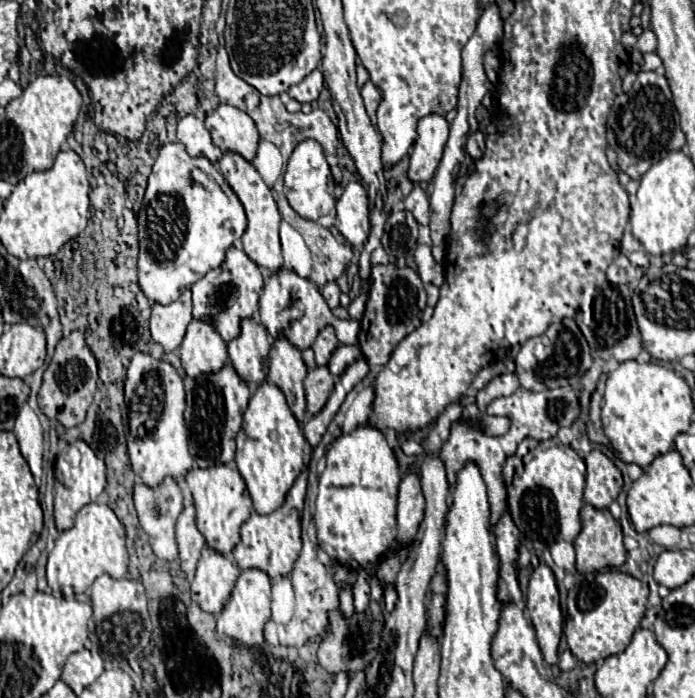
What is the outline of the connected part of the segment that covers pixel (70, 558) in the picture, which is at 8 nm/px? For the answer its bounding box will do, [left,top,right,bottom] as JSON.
[48,503,128,593]

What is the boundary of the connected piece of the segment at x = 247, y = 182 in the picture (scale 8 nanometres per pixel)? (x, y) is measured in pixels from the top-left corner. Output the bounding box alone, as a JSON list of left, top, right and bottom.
[218,151,282,271]

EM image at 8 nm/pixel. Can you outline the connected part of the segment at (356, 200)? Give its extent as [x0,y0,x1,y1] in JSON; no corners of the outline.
[336,181,370,249]

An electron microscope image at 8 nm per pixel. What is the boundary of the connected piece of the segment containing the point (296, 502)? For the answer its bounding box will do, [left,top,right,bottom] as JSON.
[232,469,308,577]

